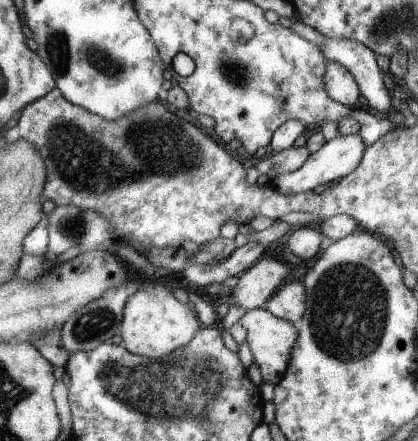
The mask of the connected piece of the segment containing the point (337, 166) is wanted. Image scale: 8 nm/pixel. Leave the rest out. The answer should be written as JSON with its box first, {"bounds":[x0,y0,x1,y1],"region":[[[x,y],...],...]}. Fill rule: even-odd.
{"bounds":[270,134,367,195],"region":[[[352,134],[338,137],[327,141],[317,152],[310,155],[310,158],[297,170],[290,173],[280,174],[270,180],[271,185],[277,188],[279,192],[285,195],[306,193],[312,191],[318,185],[326,185],[334,179],[345,178],[350,172],[353,172],[361,165],[361,159],[365,157],[367,146],[364,144],[360,134]]]}

